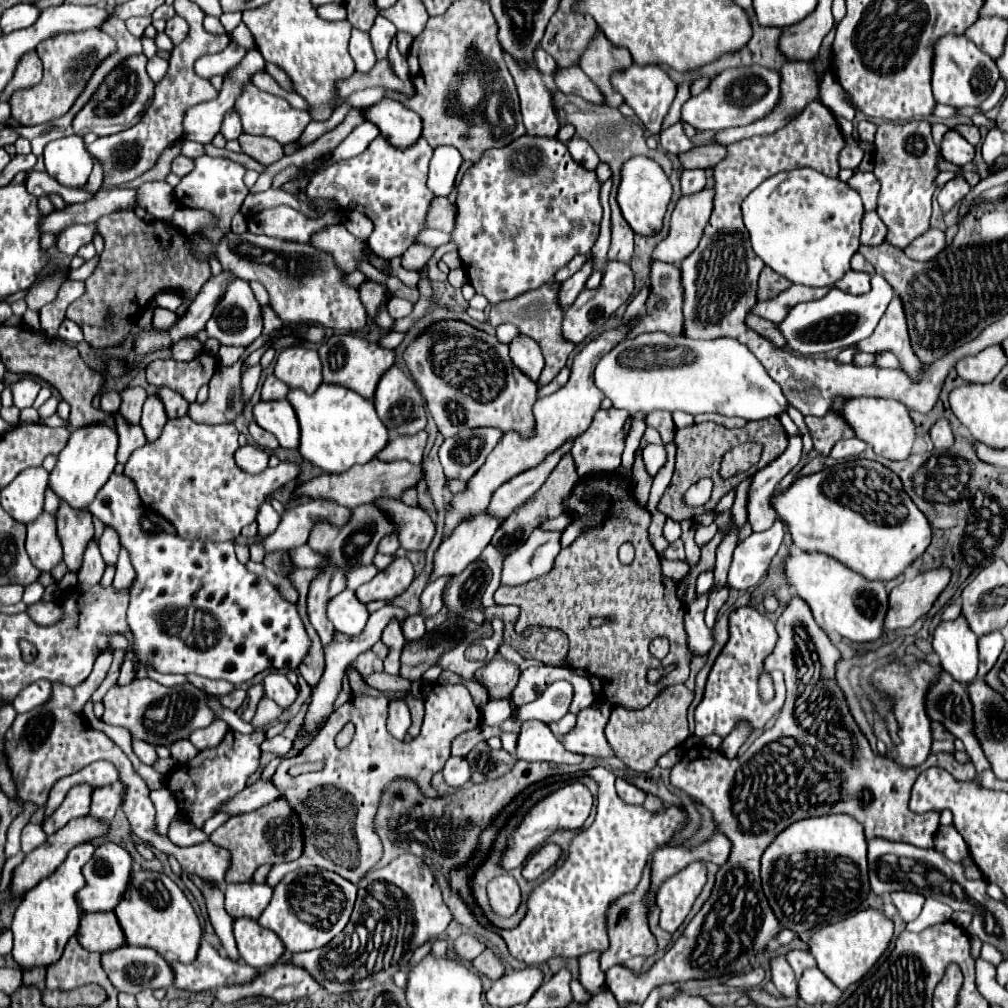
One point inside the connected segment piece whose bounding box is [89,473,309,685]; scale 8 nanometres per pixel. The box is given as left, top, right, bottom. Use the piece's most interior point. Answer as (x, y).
(194, 608)

